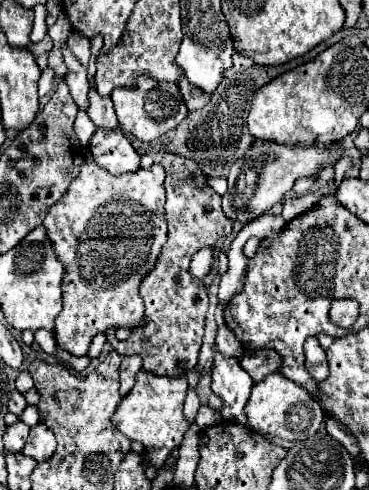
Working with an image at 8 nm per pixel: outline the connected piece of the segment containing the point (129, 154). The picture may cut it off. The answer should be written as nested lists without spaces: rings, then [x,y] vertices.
[[[98,128],[90,142],[90,152],[94,162],[112,174],[136,172],[140,168],[140,154],[132,148],[130,140],[122,134],[120,128]]]

